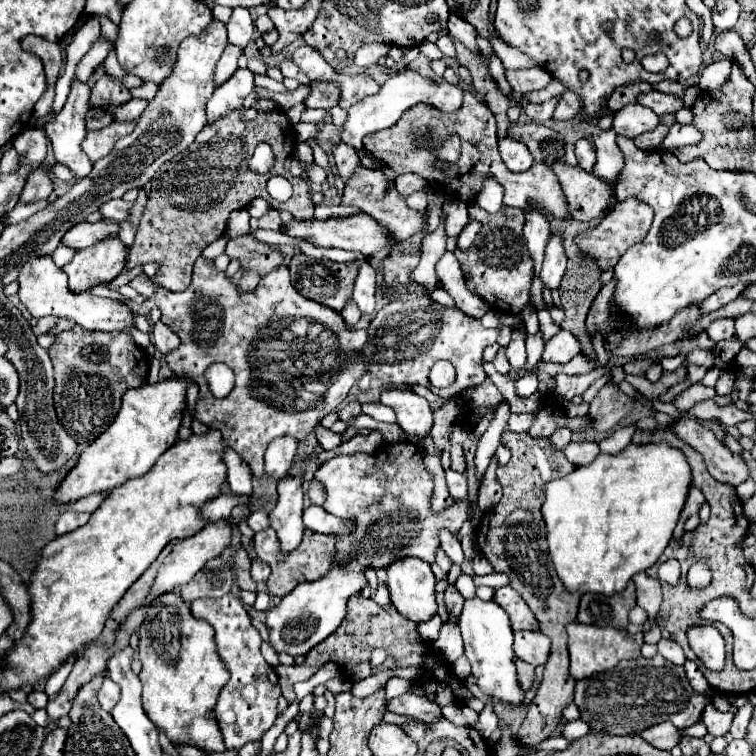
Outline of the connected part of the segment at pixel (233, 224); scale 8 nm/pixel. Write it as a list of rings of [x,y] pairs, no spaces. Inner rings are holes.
[[[246,209],[231,212],[226,225],[226,235],[228,237],[246,235],[250,231],[249,221],[250,215]]]

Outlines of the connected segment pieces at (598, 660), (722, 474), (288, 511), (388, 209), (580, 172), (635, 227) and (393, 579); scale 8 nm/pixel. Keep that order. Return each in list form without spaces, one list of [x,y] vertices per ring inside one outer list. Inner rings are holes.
[[[578,621],[570,623],[566,629],[568,629],[568,651],[570,651],[570,675],[574,679],[582,679],[582,677],[606,671],[606,669],[614,669],[622,659],[638,657],[640,647],[644,643],[642,633],[630,635],[626,629],[590,627],[590,625],[582,625]]]
[[[680,419],[674,423],[672,431],[706,459],[706,467],[716,481],[738,487],[750,477],[744,459],[738,453],[732,453],[722,441],[718,441],[714,433],[700,421]]]
[[[282,479],[278,485],[278,503],[270,511],[270,527],[280,541],[280,553],[294,551],[304,533],[302,523],[302,479]]]
[[[362,165],[350,177],[350,181],[344,189],[344,195],[342,195],[342,205],[356,207],[362,213],[374,217],[386,229],[386,233],[390,237],[400,239],[400,241],[406,237],[412,237],[414,233],[418,233],[418,229],[422,229],[422,225],[426,225],[426,213],[418,213],[418,211],[408,209],[406,201],[398,195],[394,183],[390,183],[382,177],[382,171],[372,171]]]
[[[560,159],[552,161],[550,167],[562,185],[568,203],[568,213],[572,219],[596,219],[602,215],[602,209],[606,209],[606,205],[614,203],[614,189],[596,175],[580,167],[572,167]]]
[[[628,197],[624,201],[618,201],[614,211],[608,217],[604,217],[604,221],[596,229],[580,233],[576,243],[586,257],[598,259],[600,269],[606,271],[606,269],[610,269],[618,263],[618,259],[626,253],[628,247],[632,247],[634,243],[642,241],[642,237],[646,237],[646,233],[650,229],[650,223],[652,223],[652,217],[654,217],[654,211],[648,203],[638,201],[636,197]]]
[[[416,557],[396,561],[386,569],[386,573],[392,603],[402,617],[414,623],[424,623],[438,613],[434,593],[436,577],[426,561],[418,561]]]

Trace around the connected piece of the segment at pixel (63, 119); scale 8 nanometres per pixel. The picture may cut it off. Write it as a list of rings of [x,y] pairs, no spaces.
[[[72,81],[72,89],[64,109],[56,119],[48,121],[46,125],[46,135],[52,141],[52,149],[58,163],[70,167],[78,179],[86,177],[92,169],[92,163],[80,145],[86,137],[84,117],[88,111],[90,111],[90,87],[86,83]]]

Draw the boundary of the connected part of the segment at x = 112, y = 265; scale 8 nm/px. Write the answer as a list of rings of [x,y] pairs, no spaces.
[[[108,237],[86,249],[76,251],[74,259],[64,265],[70,279],[70,289],[82,293],[90,289],[94,281],[112,281],[124,271],[128,247],[118,237]]]

